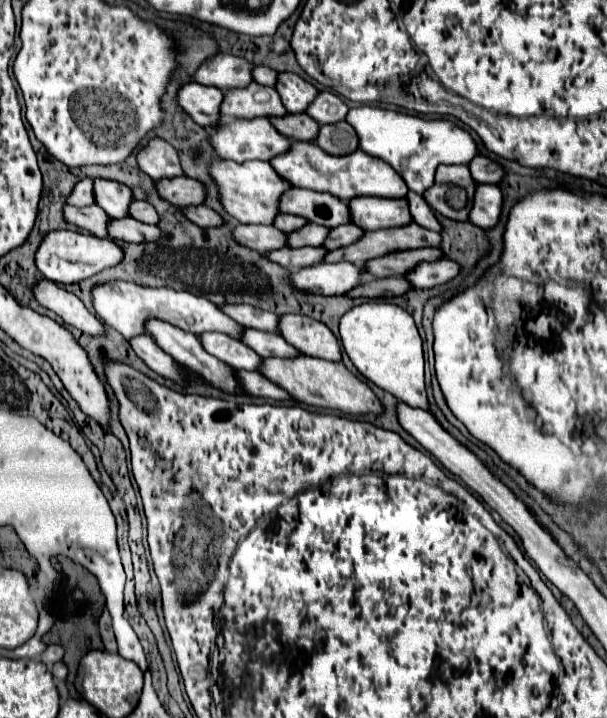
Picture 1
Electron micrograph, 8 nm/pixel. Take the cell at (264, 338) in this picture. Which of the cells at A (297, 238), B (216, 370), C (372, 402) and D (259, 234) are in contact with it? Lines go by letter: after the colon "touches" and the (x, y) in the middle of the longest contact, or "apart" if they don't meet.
A: apart
B: apart
C: touches (281, 357)
D: apart

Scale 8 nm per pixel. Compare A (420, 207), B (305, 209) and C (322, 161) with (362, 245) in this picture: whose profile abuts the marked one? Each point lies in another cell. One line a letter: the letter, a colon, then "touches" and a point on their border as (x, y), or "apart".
A: touches (425, 227)
B: apart
C: apart

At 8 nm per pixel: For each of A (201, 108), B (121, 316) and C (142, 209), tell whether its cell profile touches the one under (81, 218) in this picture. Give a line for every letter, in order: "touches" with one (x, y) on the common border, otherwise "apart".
A: apart
B: apart
C: apart

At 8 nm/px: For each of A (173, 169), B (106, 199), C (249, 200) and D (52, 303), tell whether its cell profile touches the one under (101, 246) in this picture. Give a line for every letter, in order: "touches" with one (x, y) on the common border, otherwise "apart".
A: apart
B: apart
C: apart
D: touches (47, 278)

